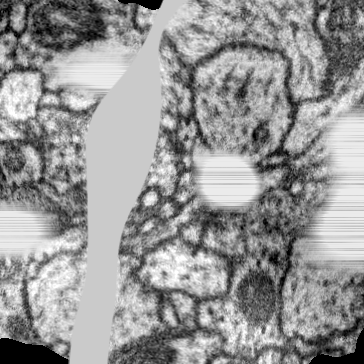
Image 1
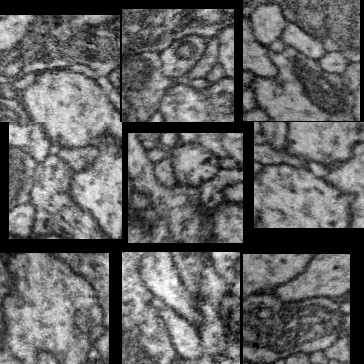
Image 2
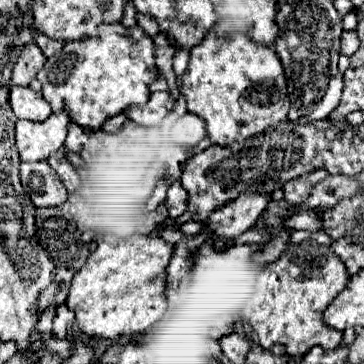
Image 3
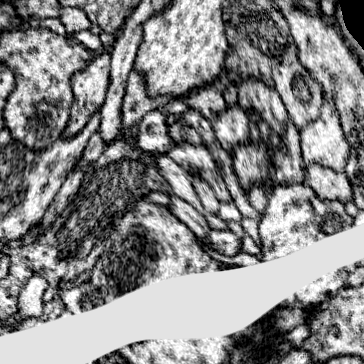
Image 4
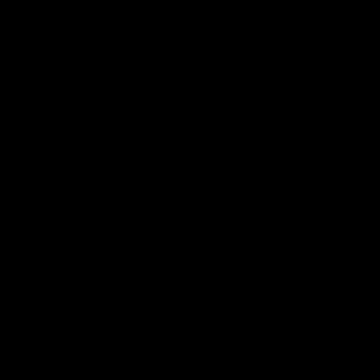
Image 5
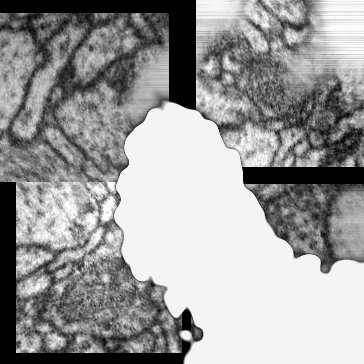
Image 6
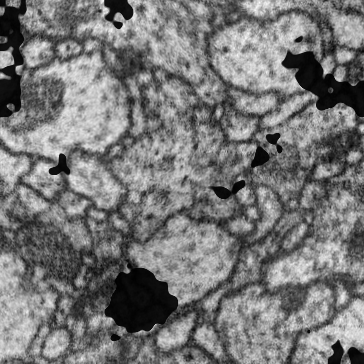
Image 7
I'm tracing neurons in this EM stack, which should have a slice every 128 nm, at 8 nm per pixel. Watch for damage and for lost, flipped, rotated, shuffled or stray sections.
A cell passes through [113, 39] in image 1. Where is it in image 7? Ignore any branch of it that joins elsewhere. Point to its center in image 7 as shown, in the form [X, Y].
[64, 107]

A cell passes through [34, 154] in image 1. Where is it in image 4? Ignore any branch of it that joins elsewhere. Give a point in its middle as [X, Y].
[298, 92]

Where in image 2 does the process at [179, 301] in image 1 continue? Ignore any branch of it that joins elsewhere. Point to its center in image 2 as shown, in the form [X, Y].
[76, 159]

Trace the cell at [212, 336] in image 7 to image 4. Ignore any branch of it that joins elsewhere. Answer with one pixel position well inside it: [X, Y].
[73, 19]

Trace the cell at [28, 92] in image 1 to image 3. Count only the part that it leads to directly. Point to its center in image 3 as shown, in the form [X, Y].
[35, 141]

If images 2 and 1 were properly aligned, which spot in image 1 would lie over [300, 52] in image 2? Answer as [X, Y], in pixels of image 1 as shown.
[8, 56]

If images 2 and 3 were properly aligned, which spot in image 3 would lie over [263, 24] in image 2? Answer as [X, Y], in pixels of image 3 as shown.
[22, 103]

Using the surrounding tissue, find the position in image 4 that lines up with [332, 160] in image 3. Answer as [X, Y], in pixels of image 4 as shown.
[37, 253]

